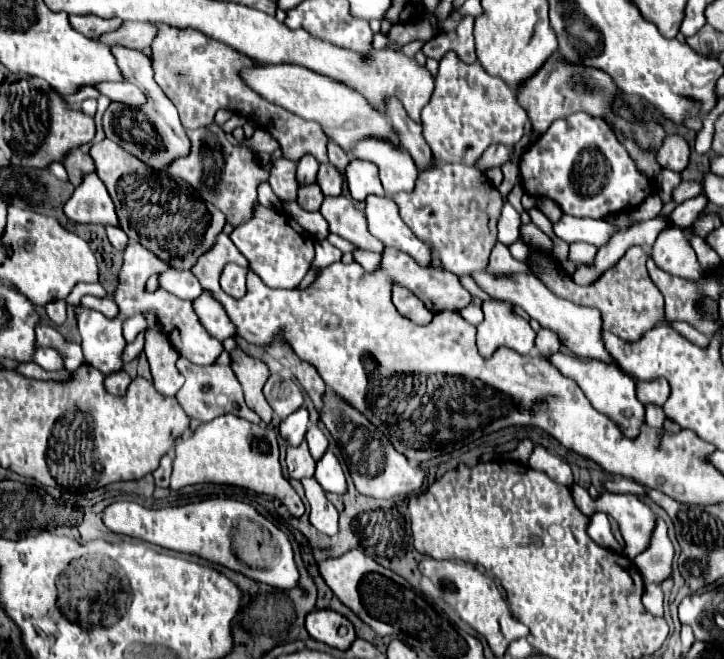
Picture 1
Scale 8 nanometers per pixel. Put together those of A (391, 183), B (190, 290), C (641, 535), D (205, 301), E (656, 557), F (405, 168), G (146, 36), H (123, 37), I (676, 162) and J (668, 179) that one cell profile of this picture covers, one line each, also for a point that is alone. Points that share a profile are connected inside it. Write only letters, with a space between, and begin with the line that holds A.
A F
B
C
D
E
G H
I
J

